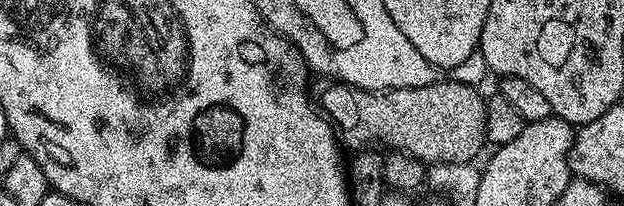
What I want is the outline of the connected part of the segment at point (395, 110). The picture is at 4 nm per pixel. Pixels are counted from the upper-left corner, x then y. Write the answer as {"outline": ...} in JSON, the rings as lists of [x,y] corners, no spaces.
{"outline":[[[438,78],[433,84],[419,88],[388,88],[376,92],[353,88],[351,84],[341,82],[331,85],[322,96],[321,107],[340,133],[341,143],[345,147],[347,144],[348,147],[354,148],[353,150],[365,149],[371,136],[372,139],[387,144],[387,149],[401,150],[427,166],[437,163],[469,164],[481,148],[487,147],[486,102],[483,93],[478,93],[479,89],[475,85],[465,84],[453,78]]]}

